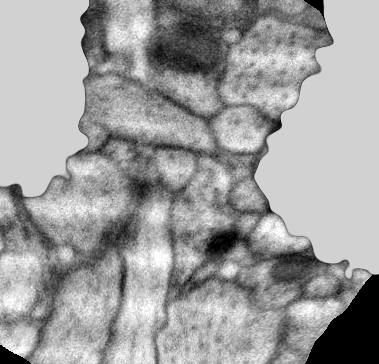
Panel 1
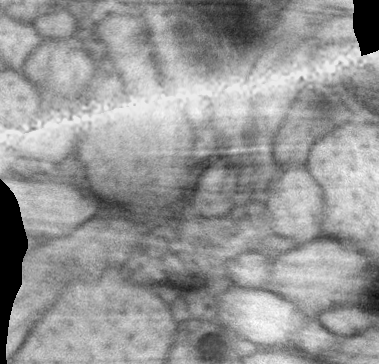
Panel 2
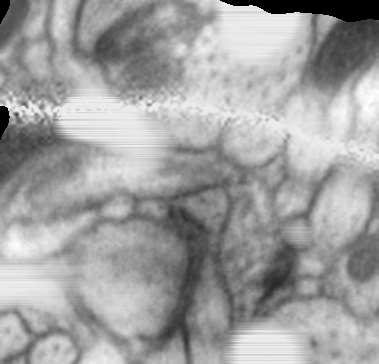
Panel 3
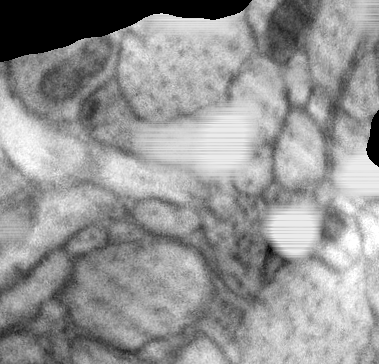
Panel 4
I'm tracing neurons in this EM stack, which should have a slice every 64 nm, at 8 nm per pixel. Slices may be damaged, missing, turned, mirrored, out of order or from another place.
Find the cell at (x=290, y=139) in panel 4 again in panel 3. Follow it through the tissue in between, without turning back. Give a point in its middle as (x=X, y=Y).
(x=341, y=210)

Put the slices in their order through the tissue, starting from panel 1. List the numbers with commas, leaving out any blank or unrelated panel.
1, 3, 2, 4

